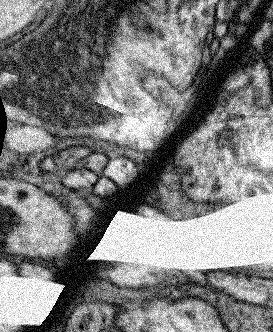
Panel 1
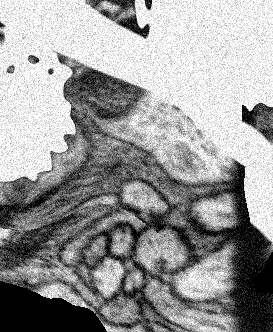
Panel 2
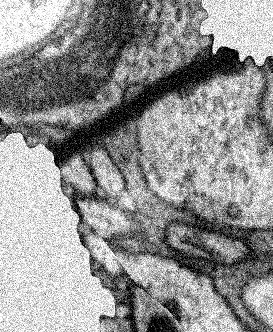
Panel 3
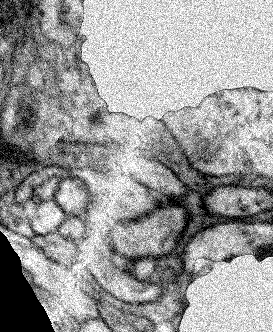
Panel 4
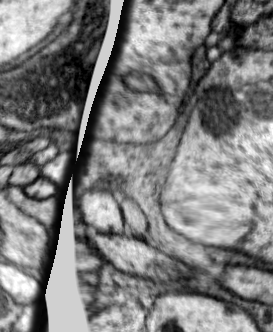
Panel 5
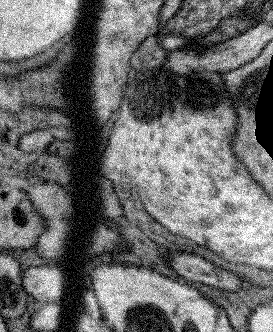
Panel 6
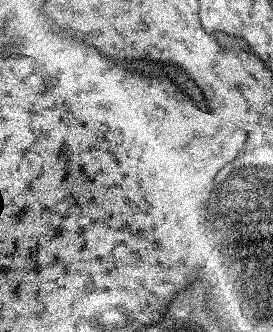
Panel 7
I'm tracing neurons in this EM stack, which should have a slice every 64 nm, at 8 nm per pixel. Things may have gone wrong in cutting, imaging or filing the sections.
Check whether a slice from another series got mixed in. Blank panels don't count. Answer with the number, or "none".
7

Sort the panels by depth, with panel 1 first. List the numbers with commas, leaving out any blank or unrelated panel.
1, 5, 3, 6, 4, 2

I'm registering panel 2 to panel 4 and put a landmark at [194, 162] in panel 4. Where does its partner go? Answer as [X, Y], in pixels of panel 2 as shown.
[176, 172]

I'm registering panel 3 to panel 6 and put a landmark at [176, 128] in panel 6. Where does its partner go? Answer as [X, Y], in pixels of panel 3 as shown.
[208, 96]

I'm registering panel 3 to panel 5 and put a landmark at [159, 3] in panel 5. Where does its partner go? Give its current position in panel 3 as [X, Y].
[167, 10]

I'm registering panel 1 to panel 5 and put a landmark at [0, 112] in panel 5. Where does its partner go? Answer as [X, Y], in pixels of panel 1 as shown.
[21, 109]

